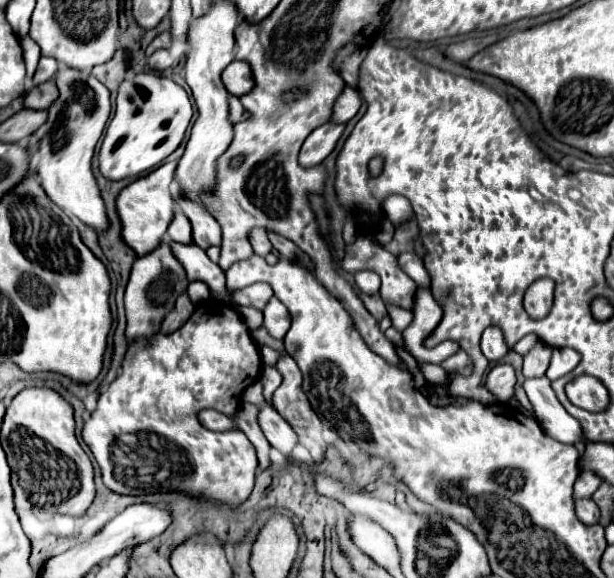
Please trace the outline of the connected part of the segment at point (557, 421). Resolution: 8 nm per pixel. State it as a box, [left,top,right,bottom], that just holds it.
[525,377,585,443]

